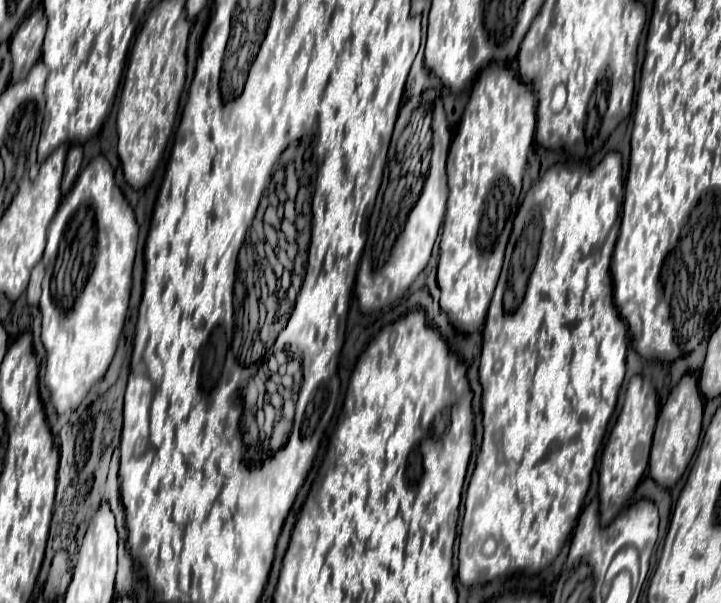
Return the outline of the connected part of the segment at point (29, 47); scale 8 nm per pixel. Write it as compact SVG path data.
M37 7L13 33L9 41L11 57L13 57L11 81L23 79L27 71L33 67L33 63L41 57L45 25L47 25L47 19L43 13L43 7Z

